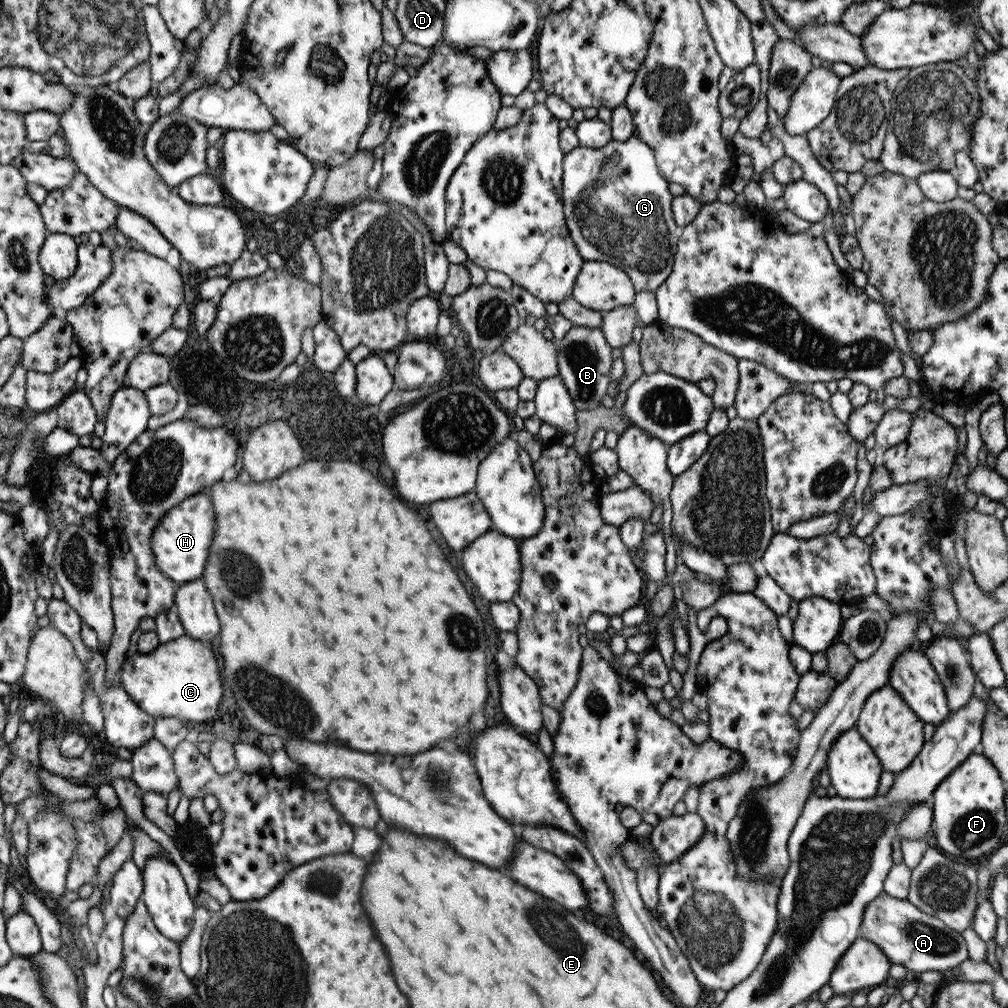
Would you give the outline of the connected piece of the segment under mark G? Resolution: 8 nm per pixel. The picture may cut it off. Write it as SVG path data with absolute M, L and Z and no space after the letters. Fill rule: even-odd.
M634 135L627 138L623 142L611 140L607 142L606 146L601 148L589 148L585 146L577 146L570 150L562 158L562 172L561 172L561 192L560 199L562 202L562 213L564 214L564 221L568 230L569 237L571 238L575 248L577 248L579 256L583 261L586 260L602 260L611 263L613 266L620 268L630 278L632 287L636 292L649 291L653 292L665 277L671 272L674 249L678 242L679 236L682 232L682 227L678 227L673 220L670 204L672 196L667 189L668 181L661 177L654 159L654 152L652 148L645 145L641 140L638 140Z

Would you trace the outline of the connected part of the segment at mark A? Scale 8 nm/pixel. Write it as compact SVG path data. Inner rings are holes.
M883 892L865 905L858 931L859 936L879 947L890 964L904 966L913 976L925 971L943 972L968 958L960 932L921 912L906 898L896 899Z

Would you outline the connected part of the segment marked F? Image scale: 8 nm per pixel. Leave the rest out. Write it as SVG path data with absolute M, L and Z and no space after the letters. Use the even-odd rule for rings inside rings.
M971 753L958 764L931 794L933 826L930 834L937 848L953 856L977 858L999 847L999 838L1007 834L1004 815L1004 792L1006 784L997 769L983 755Z

